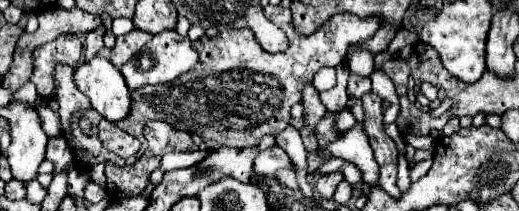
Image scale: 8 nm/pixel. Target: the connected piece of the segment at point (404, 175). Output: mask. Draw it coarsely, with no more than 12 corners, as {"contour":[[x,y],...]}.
{"contour":[[406,157],[398,159],[398,188],[402,193],[411,186]]}

